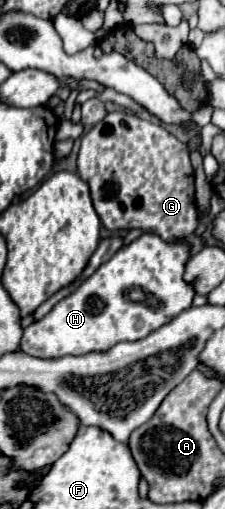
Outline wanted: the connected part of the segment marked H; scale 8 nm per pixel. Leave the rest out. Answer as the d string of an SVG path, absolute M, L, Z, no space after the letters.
M143 233L139 239L123 245L43 319L33 321L23 333L21 351L39 355L39 359L61 359L67 355L87 355L87 351L109 351L115 343L147 337L191 307L197 295L195 285L183 279L189 257L189 243L169 243L155 233Z

